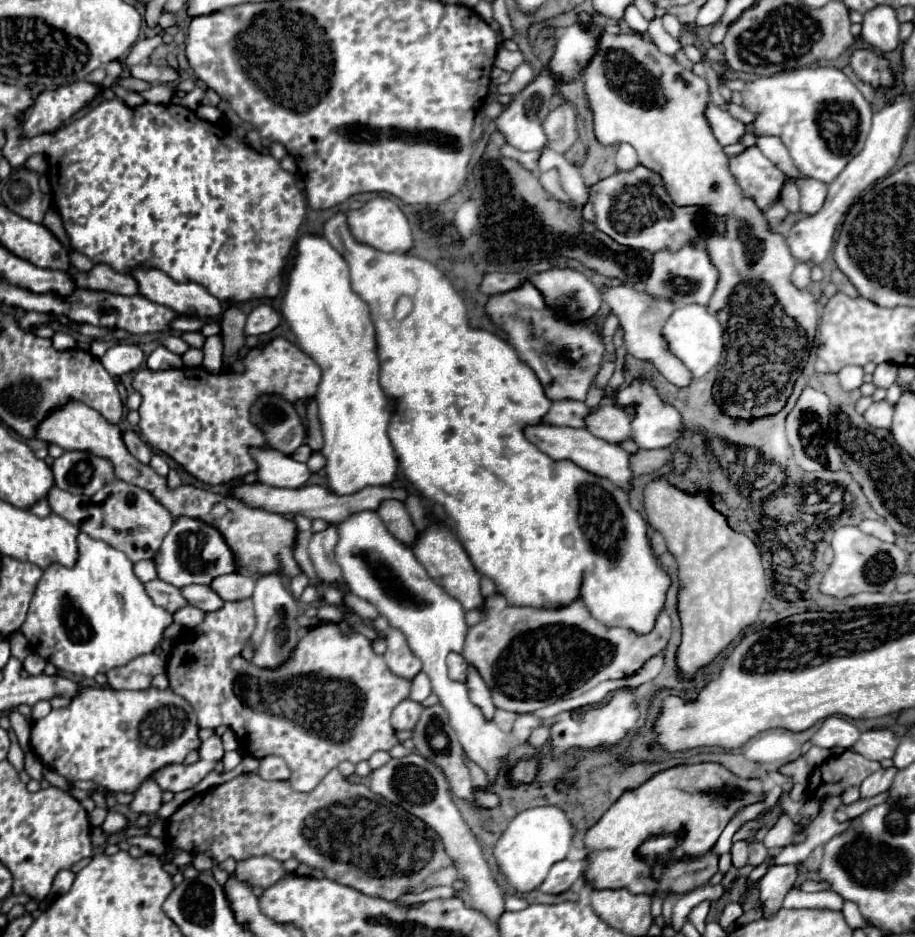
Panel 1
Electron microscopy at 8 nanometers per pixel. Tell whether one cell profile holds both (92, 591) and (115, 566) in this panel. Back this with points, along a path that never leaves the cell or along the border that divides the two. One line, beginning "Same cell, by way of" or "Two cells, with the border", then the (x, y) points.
Same cell, by way of (107, 577)

